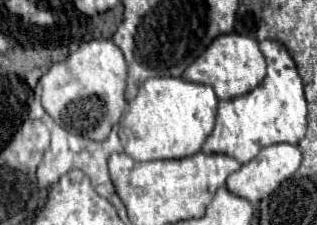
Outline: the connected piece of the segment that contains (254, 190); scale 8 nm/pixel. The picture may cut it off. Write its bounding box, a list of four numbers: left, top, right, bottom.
[227,143,301,205]

